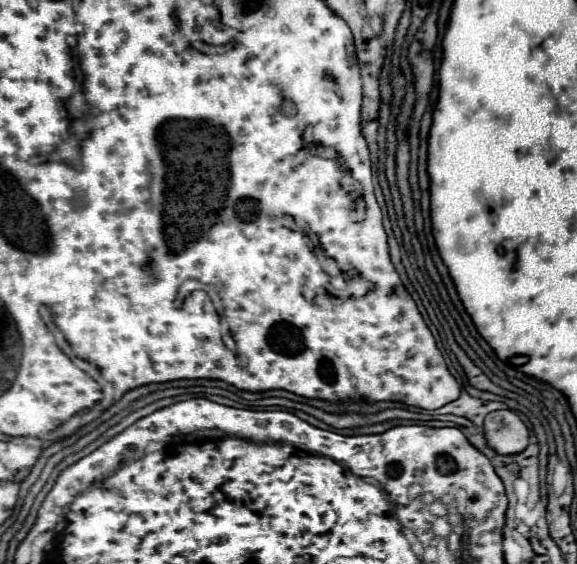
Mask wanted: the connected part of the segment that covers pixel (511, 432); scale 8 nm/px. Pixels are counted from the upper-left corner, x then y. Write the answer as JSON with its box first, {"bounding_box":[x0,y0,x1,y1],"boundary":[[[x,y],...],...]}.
{"bounding_box":[484,410,528,454],"boundary":[[[496,410],[486,416],[484,438],[496,454],[518,454],[528,446],[528,428],[512,410]]]}

